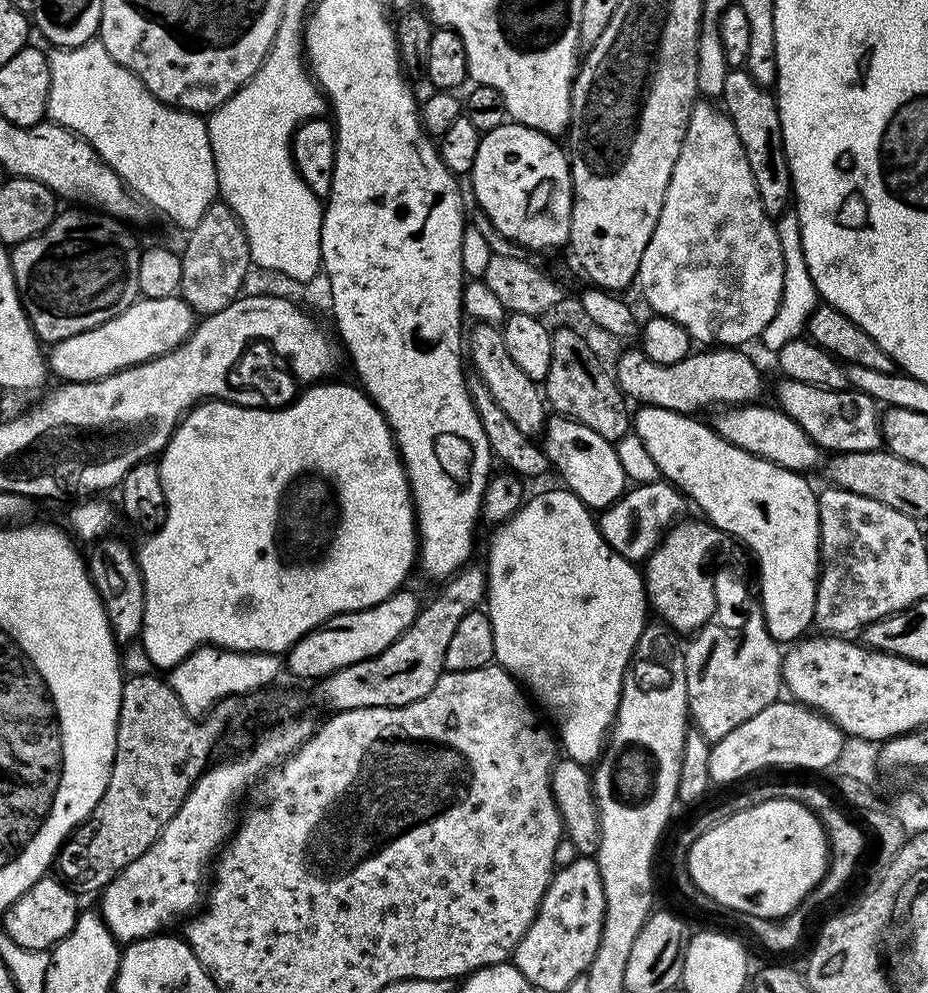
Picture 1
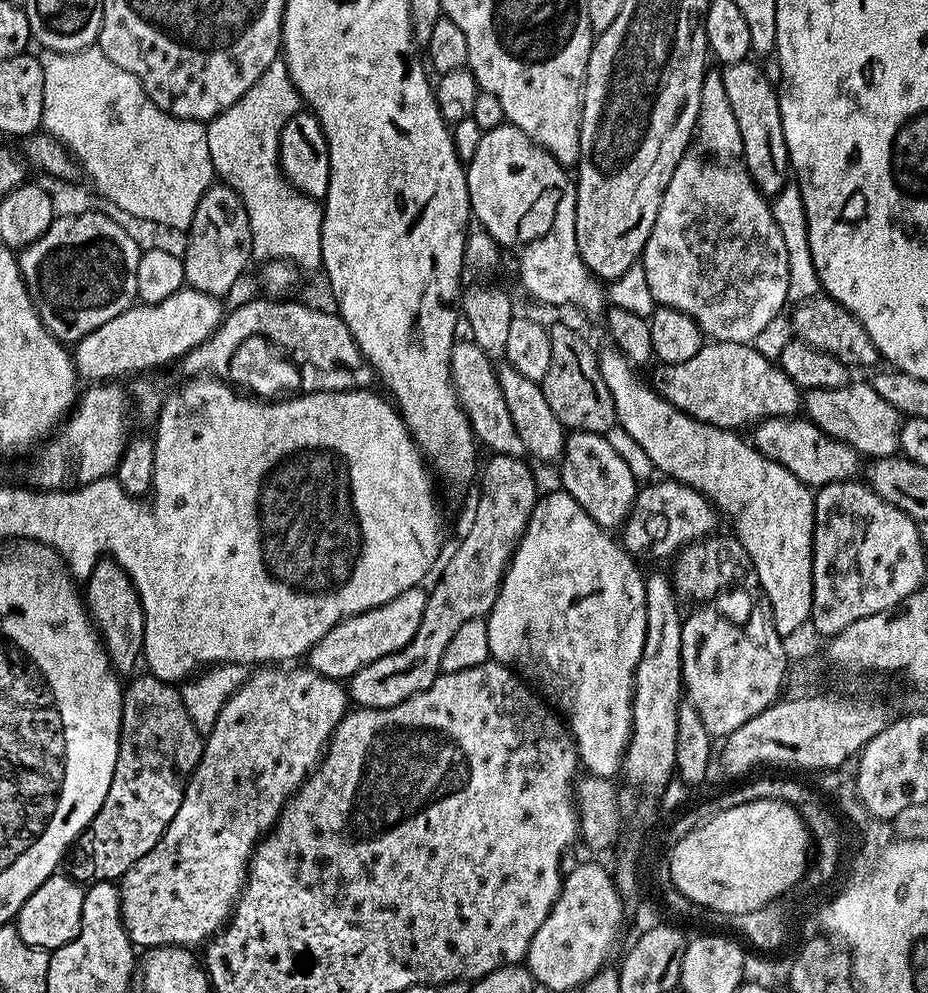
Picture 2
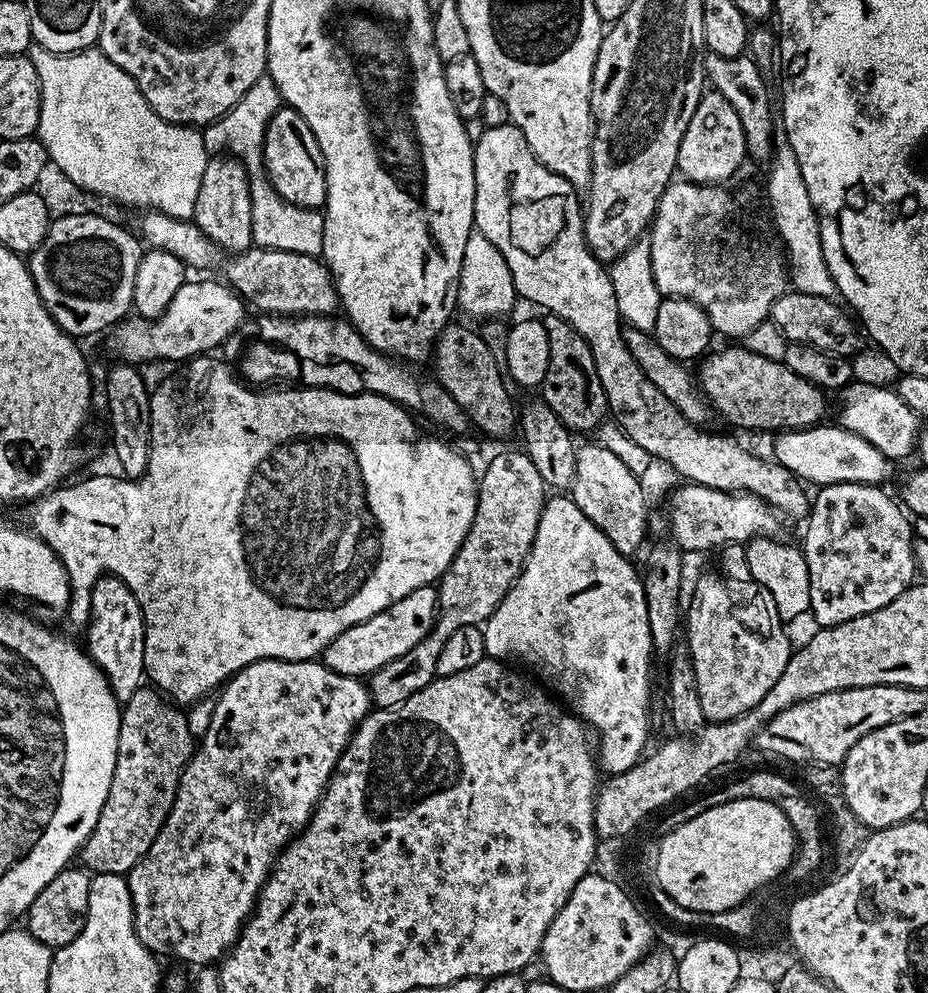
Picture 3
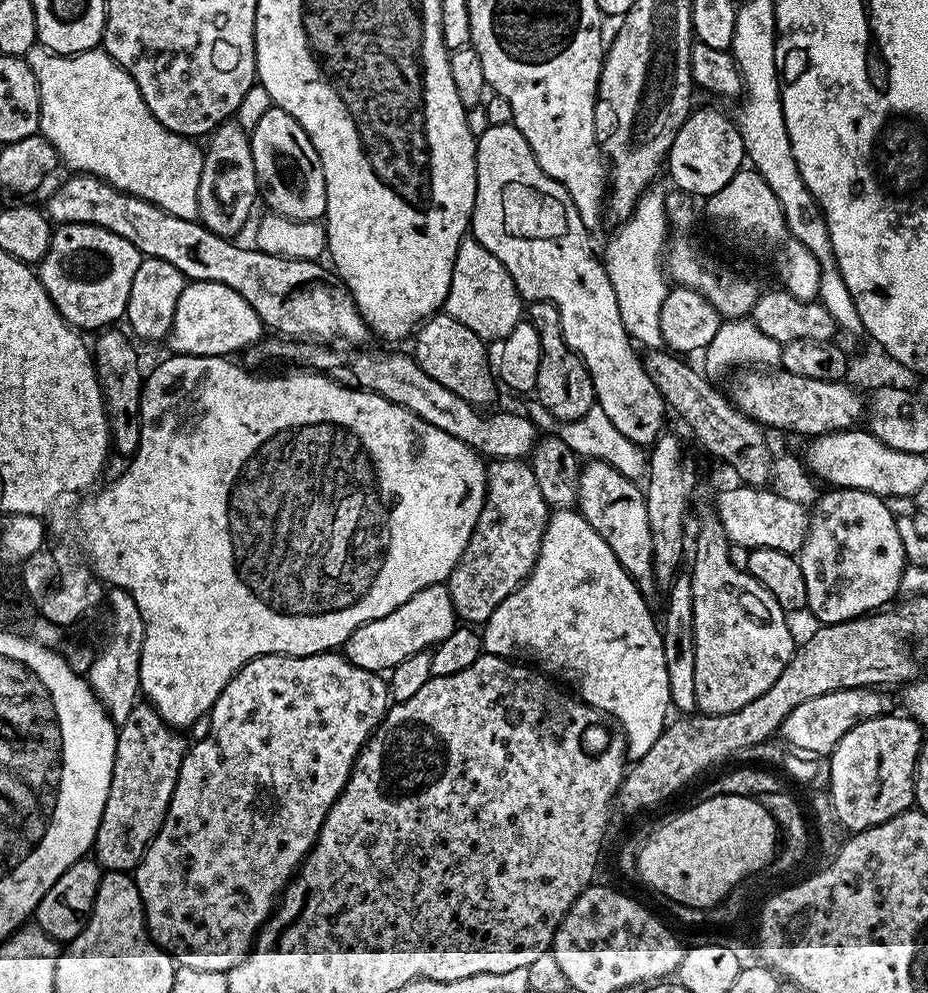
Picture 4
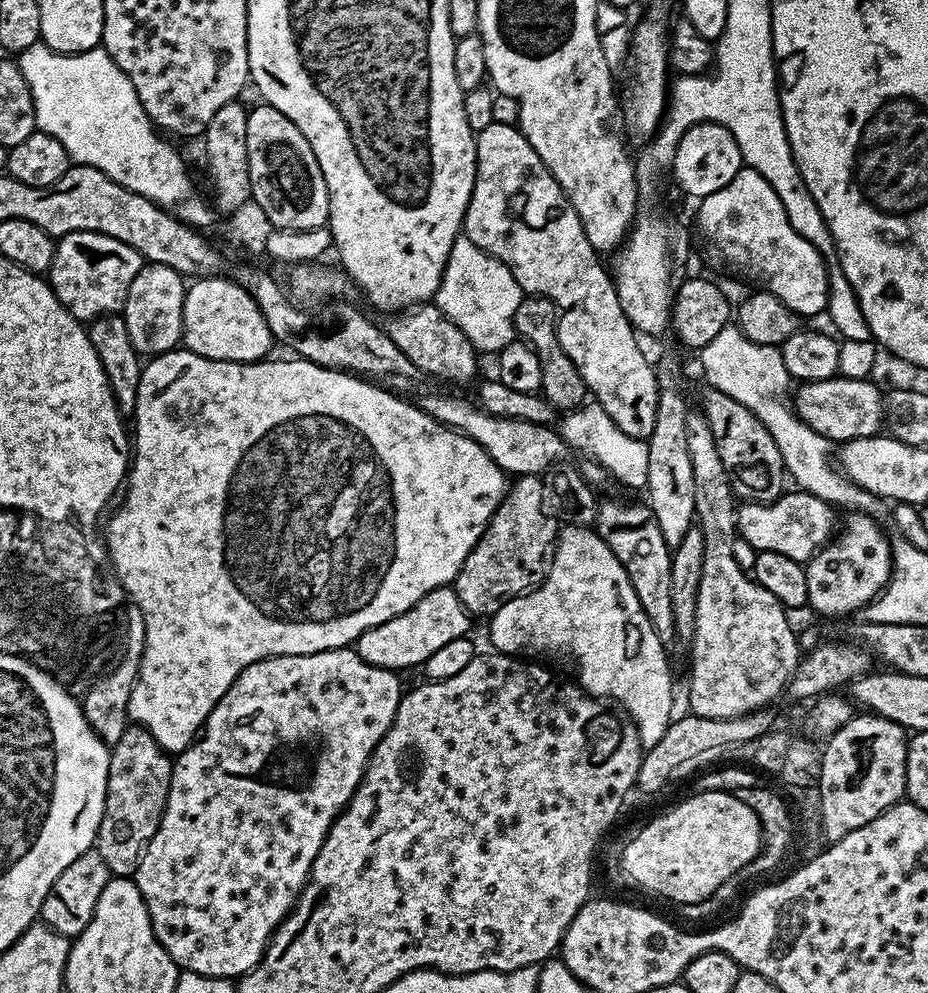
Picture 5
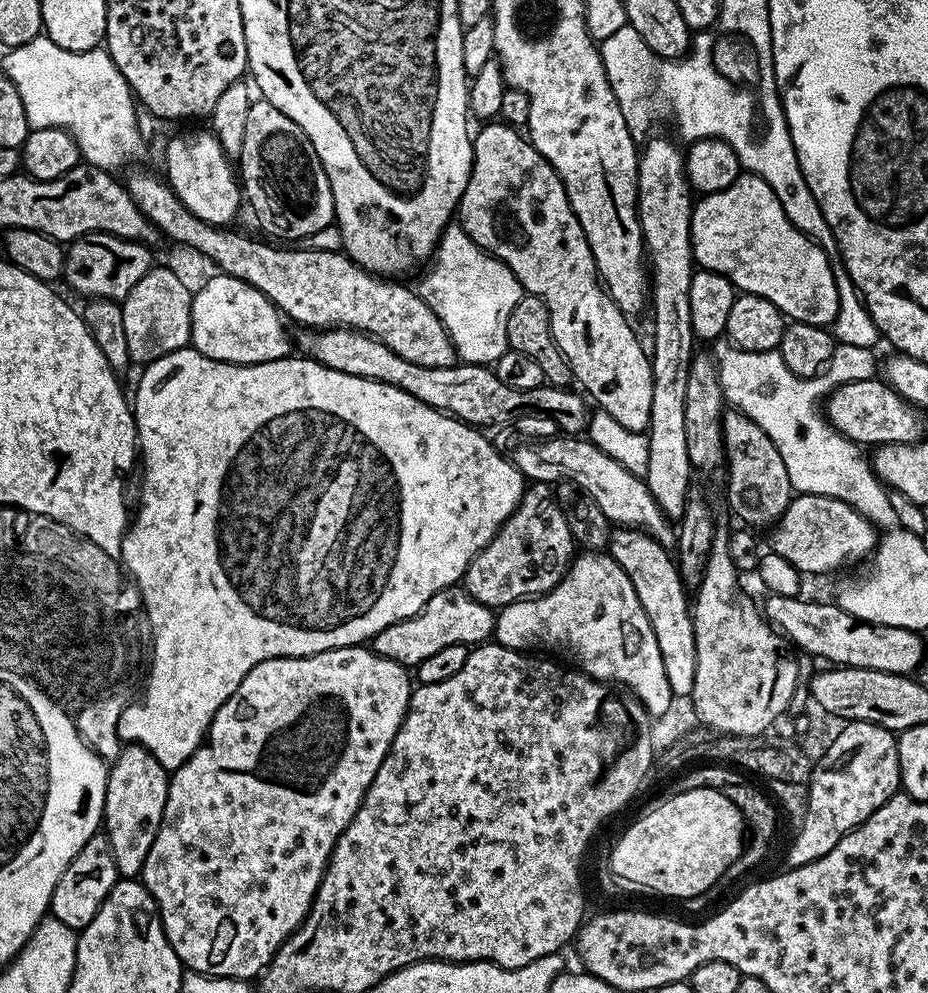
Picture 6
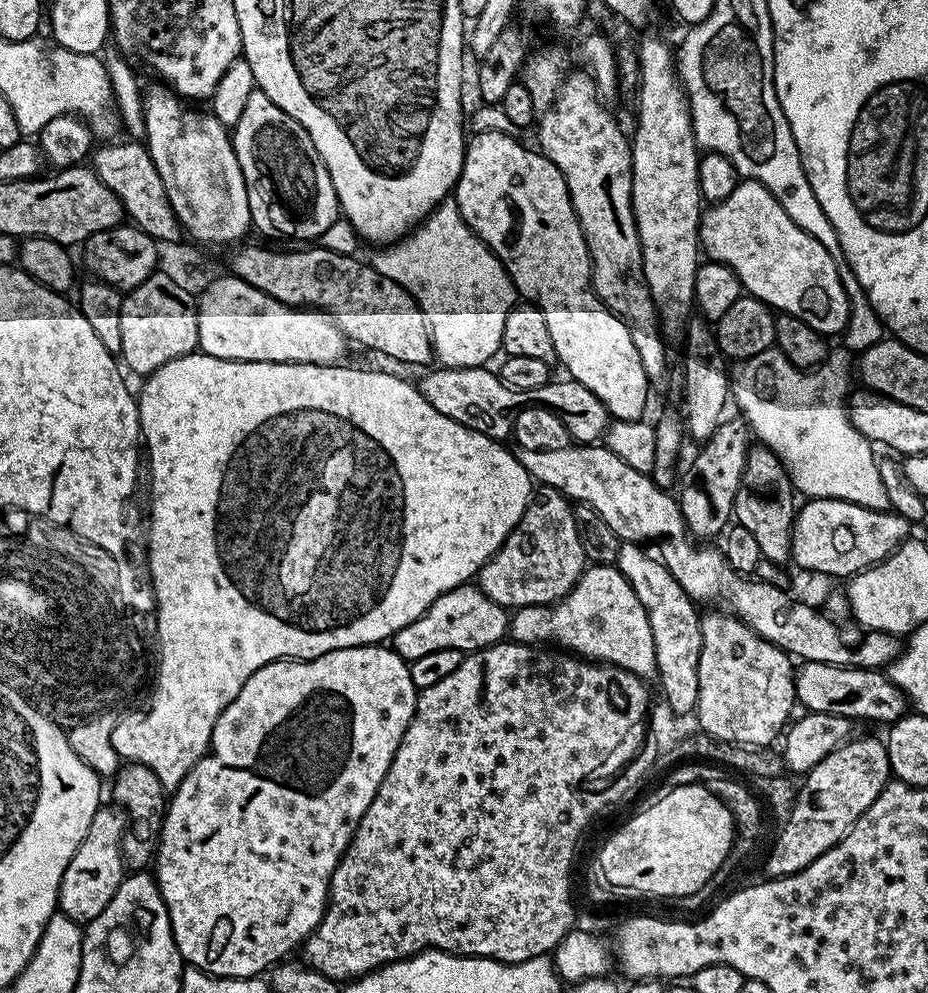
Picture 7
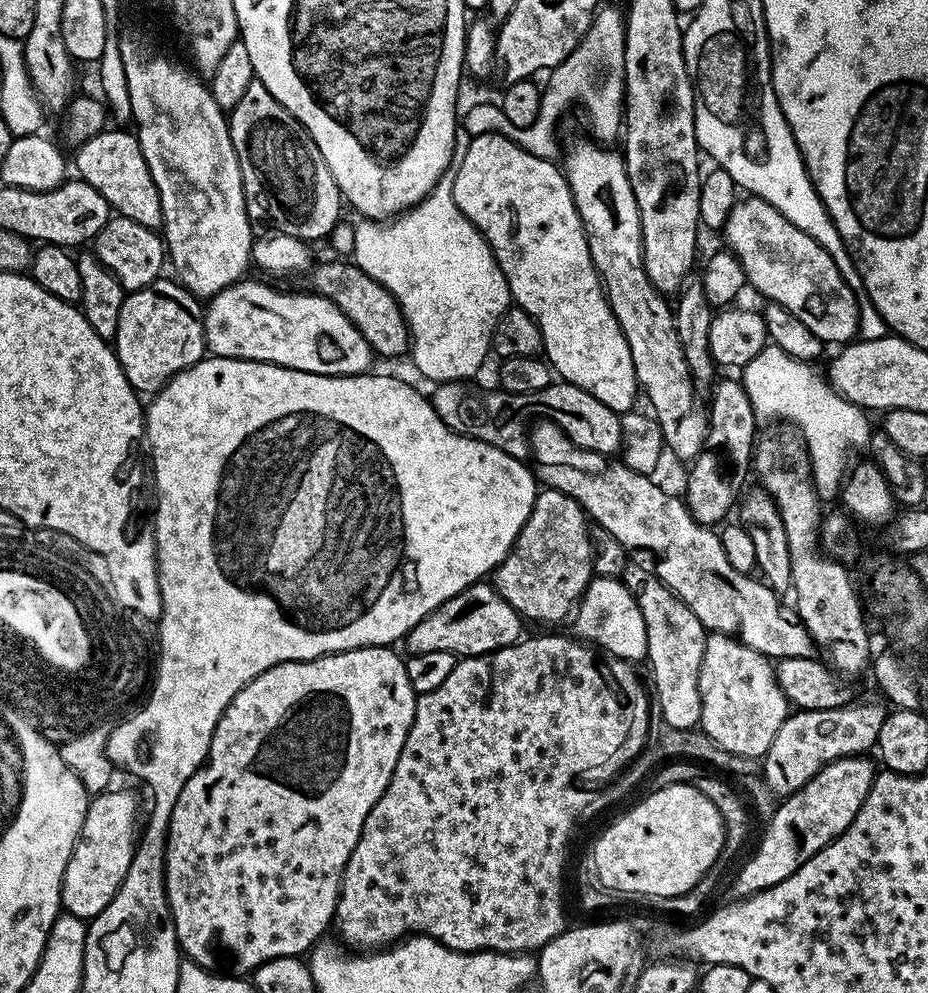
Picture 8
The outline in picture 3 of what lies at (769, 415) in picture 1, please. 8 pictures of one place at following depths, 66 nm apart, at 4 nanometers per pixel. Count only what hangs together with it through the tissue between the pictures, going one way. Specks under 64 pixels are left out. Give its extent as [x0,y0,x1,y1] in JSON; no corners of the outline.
[775,422,893,486]

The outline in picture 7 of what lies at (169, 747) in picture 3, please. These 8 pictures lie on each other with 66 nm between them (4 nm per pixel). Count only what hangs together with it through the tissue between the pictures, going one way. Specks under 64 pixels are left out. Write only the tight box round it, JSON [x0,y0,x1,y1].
[111,762,166,869]

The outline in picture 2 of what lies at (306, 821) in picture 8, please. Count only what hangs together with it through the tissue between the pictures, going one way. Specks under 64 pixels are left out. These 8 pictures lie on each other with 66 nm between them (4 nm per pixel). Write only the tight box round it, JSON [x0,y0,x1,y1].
[118,666,350,950]

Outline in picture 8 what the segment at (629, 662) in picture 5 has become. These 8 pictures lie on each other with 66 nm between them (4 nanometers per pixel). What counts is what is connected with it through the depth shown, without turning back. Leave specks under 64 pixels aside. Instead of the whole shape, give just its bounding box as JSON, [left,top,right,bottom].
[574,576,647,662]

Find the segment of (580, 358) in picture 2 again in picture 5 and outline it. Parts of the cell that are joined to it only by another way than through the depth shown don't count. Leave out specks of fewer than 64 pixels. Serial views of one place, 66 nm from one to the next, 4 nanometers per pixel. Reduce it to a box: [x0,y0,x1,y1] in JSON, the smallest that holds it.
[516,295,589,410]

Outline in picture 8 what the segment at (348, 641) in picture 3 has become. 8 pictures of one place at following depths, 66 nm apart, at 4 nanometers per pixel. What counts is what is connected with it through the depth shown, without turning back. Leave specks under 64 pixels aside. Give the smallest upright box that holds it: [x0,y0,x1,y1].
[406,582,522,658]

